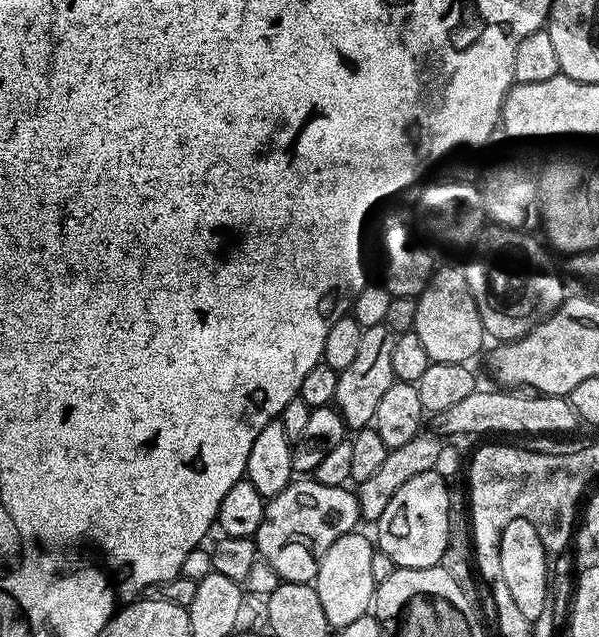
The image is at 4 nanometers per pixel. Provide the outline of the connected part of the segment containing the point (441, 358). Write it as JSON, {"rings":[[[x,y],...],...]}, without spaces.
{"rings":[[[443,268],[432,275],[431,281],[417,297],[417,322],[413,331],[421,338],[425,354],[434,363],[466,365],[483,348],[485,333],[477,302],[469,290],[467,273],[460,268]]]}

